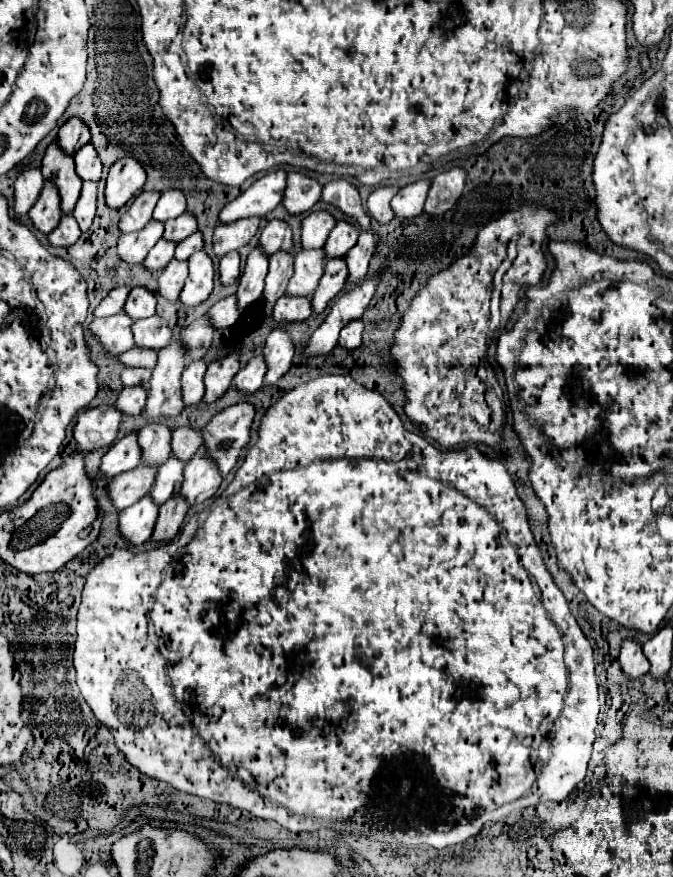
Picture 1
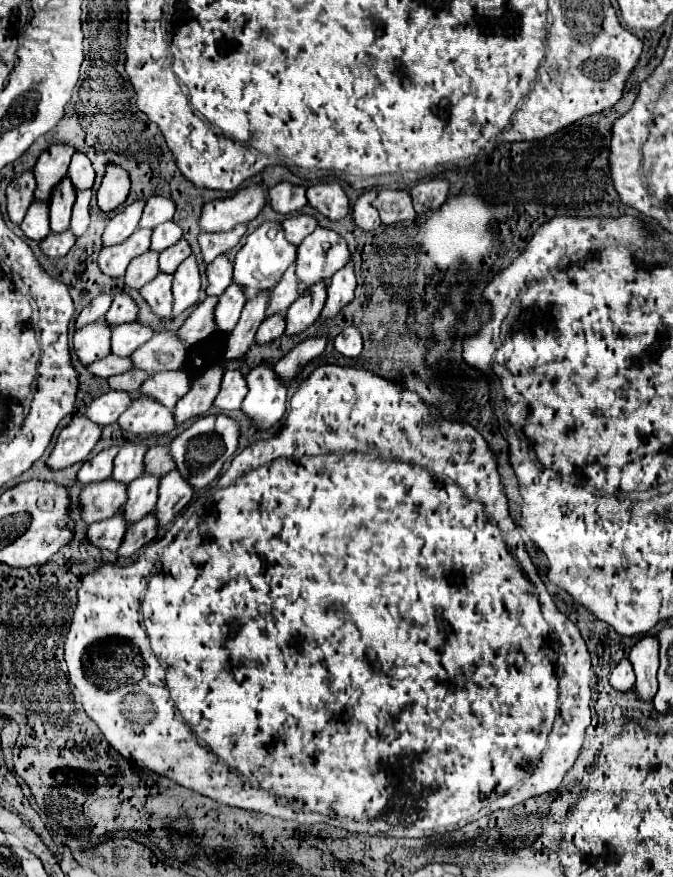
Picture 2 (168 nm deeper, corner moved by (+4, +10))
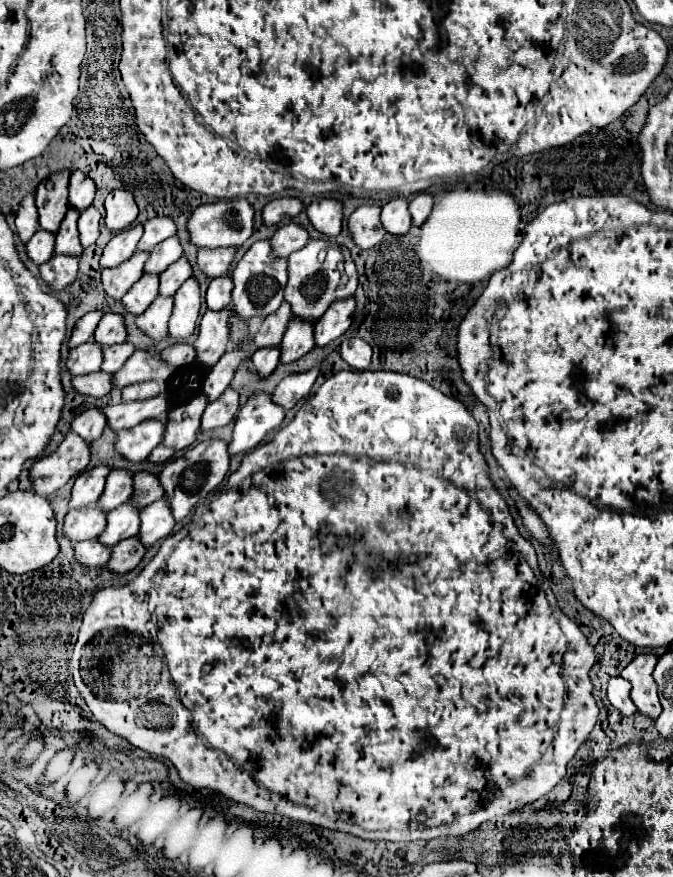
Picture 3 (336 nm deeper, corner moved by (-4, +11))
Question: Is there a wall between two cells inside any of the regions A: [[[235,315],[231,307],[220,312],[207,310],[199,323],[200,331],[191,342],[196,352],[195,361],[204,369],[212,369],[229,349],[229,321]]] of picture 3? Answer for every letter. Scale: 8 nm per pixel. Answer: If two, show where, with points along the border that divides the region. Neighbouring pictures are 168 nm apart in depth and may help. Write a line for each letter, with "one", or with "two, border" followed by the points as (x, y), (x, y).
A: one

